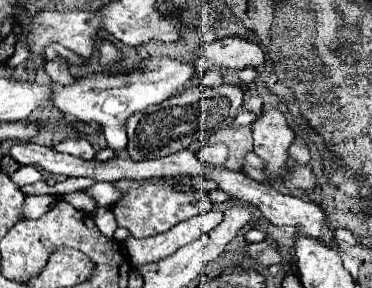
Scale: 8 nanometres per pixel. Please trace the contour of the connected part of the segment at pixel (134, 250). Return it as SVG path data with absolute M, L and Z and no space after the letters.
M211 209L209 213L187 219L157 237L147 237L147 239L129 237L123 241L123 249L129 255L129 261L133 265L145 265L151 261L159 261L159 259L175 253L179 247L187 245L189 241L197 239L199 235L217 227L217 223L221 223L221 219L223 219L223 213Z

